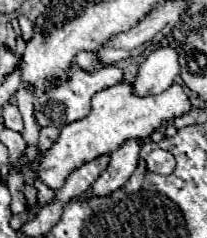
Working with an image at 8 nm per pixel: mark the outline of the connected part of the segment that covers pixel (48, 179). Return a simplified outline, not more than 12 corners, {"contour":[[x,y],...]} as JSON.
{"contour":[[129,84],[97,92],[37,156],[59,190],[85,162],[147,138],[189,112],[181,84],[137,98]]}

